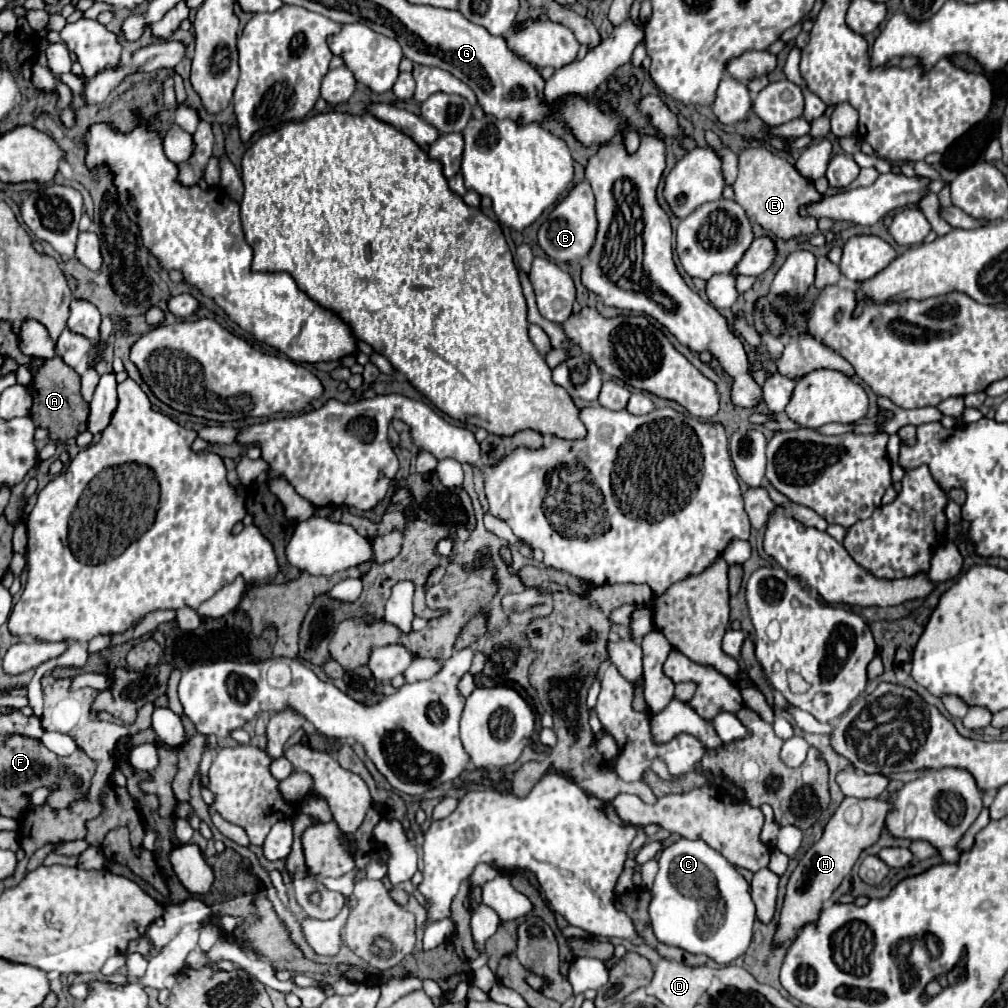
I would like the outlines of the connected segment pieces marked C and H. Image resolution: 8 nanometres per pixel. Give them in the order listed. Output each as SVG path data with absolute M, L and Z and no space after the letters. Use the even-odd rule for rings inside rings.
M680 838L676 844L664 848L658 854L660 870L650 890L652 900L648 906L652 930L662 944L678 946L690 954L706 954L716 964L730 964L742 956L752 938L752 924L756 920L756 908L750 898L750 884L720 852L710 848L702 840Z
M844 798L824 828L822 838L802 856L798 866L792 870L784 904L780 910L780 920L774 934L774 948L792 942L802 926L812 924L818 920L818 914L826 900L830 900L832 892L840 886L840 882L850 874L852 866L856 864L862 850L872 846L880 832L884 830L884 818L888 814L888 804L884 800L858 800L858 798Z

